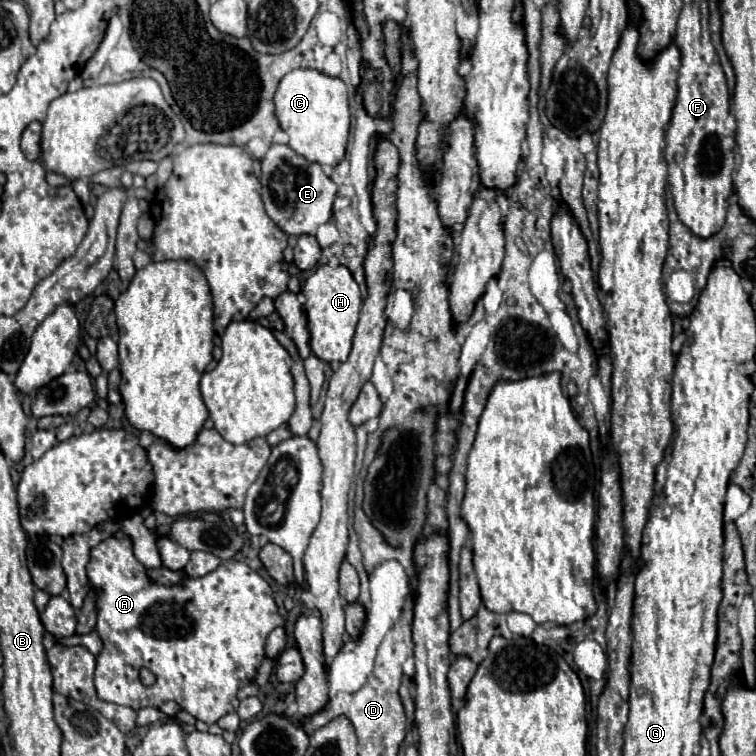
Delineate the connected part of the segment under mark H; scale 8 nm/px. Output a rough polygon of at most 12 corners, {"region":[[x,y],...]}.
{"region":[[347,266],[303,284],[313,354],[341,364],[363,298]]}

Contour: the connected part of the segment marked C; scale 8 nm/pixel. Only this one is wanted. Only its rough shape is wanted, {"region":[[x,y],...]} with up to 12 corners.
{"region":[[291,70],[275,116],[289,148],[337,166],[349,138],[349,90]]}

